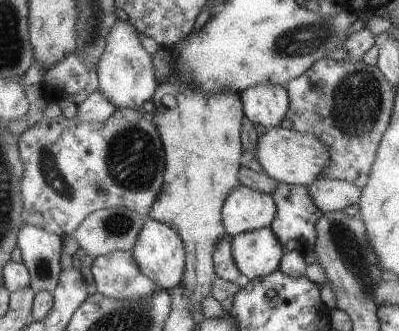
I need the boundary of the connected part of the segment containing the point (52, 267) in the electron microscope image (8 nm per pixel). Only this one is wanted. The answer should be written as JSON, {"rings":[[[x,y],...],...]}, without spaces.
{"rings":[[[26,224],[19,238],[19,248],[23,252],[23,261],[30,268],[32,274],[32,288],[36,292],[54,292],[60,286],[62,272],[65,270],[63,265],[64,258],[64,238],[62,234],[54,232],[48,226],[40,224]]]}

